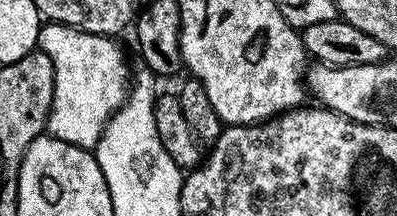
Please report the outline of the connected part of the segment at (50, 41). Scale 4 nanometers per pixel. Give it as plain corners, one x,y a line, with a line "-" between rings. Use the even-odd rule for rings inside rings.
46,23
38,30
37,48
48,59
52,59
54,68
54,94
50,104
50,116
46,119
49,136
60,139
64,143
72,143
81,149
93,150
110,117
117,111
128,96
128,73
126,77
126,57
117,45
117,40
106,35
85,33
67,25

